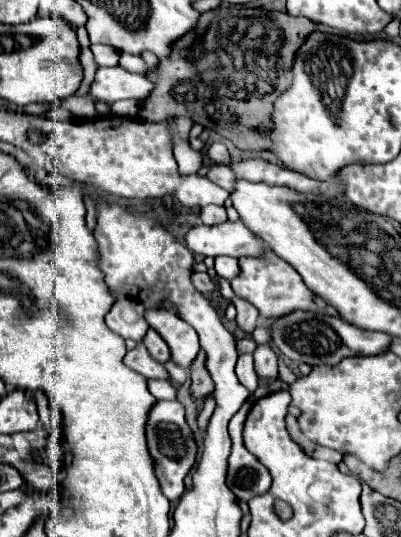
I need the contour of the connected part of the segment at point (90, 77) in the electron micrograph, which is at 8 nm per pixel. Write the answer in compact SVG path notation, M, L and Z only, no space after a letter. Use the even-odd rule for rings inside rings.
M89 47L81 48L80 62L83 67L83 80L81 81L80 87L75 95L92 99L88 95L88 89L94 80L94 75L98 68L98 65L95 63Z

